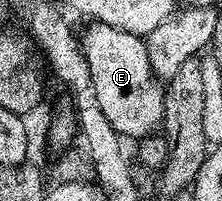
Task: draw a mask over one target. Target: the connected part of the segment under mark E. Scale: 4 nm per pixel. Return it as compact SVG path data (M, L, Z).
M92 21L87 31L81 34L82 53L88 60L89 73L97 88L97 101L102 112L102 121L112 126L117 133L128 139L140 140L154 135L163 125L164 83L153 72L149 64L147 43L142 37L123 32L104 22Z

